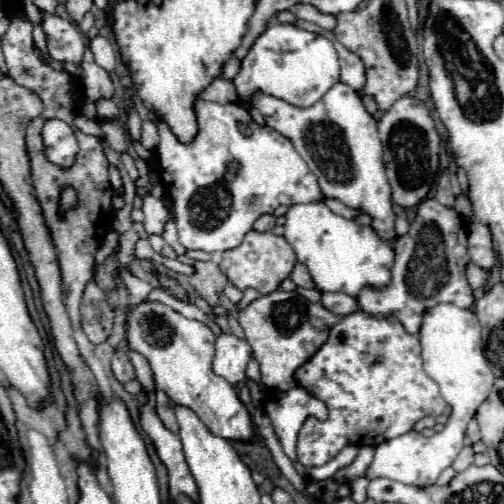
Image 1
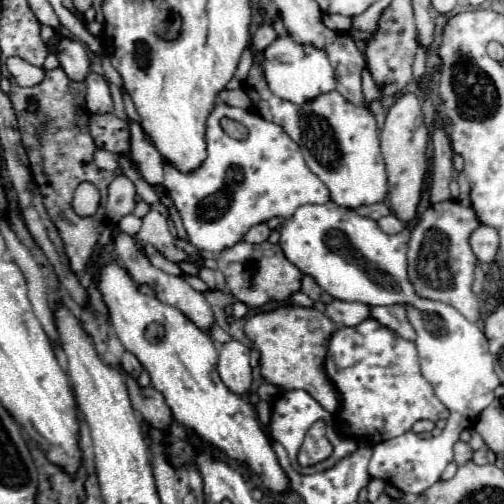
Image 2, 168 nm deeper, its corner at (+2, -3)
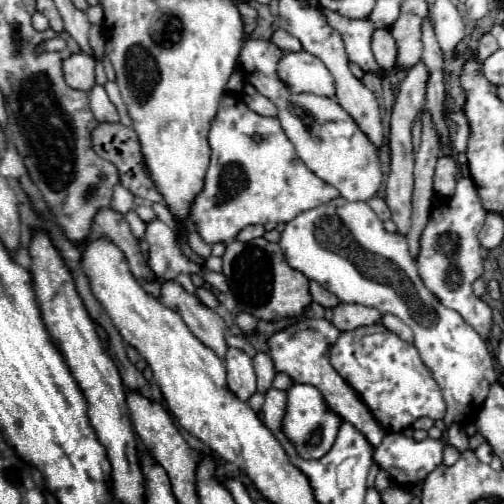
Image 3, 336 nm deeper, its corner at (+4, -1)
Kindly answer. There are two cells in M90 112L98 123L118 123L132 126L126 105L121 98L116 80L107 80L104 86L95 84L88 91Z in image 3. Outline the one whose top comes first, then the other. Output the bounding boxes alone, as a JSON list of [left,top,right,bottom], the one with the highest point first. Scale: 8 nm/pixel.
[[104,80,132,126],[88,84,120,123]]

